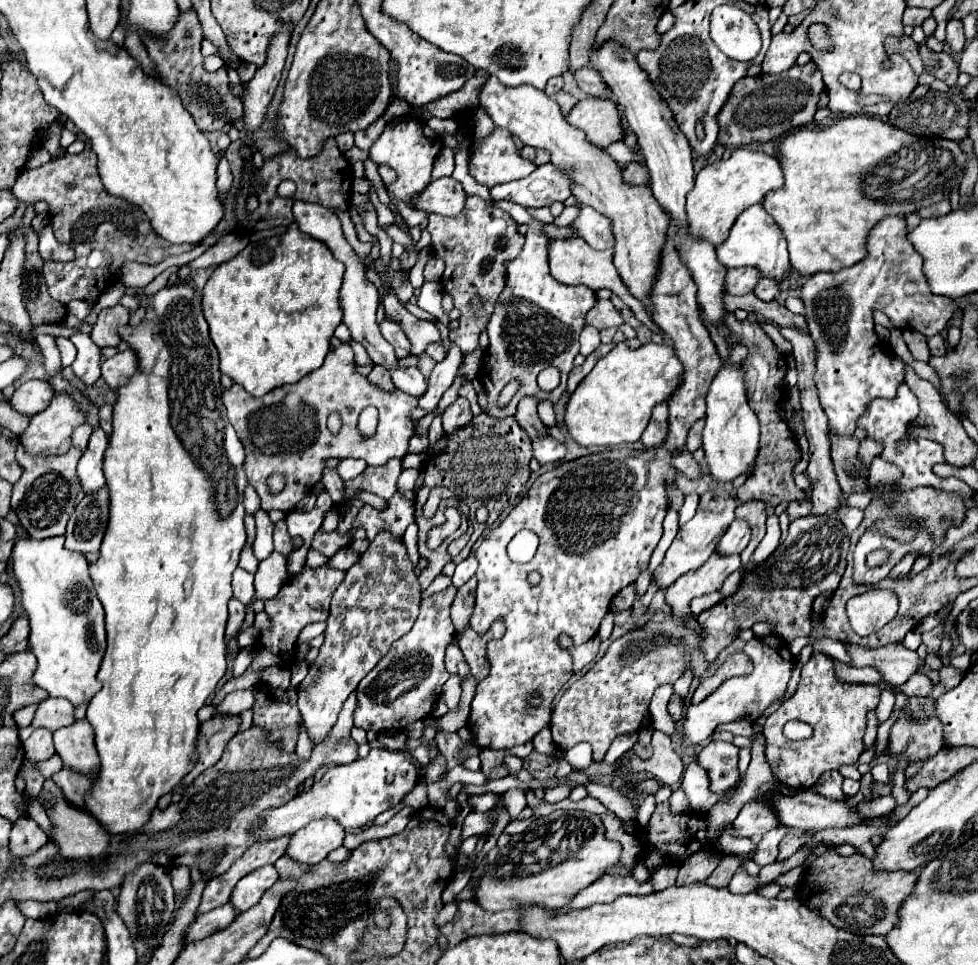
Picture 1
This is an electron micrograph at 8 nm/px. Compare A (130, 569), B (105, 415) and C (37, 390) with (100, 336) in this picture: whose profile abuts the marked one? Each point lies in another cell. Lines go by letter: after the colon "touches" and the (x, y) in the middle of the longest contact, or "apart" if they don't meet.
A: touches (119, 328)
B: apart
C: apart

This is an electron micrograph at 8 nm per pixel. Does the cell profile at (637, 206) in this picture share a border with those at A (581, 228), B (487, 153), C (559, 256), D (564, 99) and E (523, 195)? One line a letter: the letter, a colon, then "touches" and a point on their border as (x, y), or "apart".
A: touches (607, 217)
B: touches (505, 129)
C: touches (626, 285)
D: touches (559, 107)
E: touches (564, 174)

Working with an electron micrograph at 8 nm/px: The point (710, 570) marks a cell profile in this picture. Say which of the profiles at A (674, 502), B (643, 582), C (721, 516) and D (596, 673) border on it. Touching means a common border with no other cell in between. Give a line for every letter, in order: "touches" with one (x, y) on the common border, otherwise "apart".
A: apart
B: apart
C: touches (691, 570)
D: touches (680, 618)

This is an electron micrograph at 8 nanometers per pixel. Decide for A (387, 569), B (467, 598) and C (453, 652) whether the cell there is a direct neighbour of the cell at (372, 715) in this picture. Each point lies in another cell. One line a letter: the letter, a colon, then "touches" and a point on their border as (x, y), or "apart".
A: touches (390, 647)
B: touches (450, 613)
C: touches (444, 657)

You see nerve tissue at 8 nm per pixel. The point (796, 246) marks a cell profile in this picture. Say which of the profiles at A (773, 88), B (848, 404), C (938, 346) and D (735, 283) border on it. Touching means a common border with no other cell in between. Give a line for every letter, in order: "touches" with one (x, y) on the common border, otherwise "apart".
A: touches (796, 129)
B: touches (864, 246)
C: apart
D: apart

